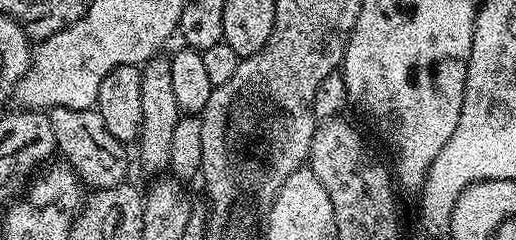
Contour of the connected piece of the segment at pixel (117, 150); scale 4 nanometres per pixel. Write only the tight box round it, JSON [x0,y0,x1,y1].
[47,107,127,189]

